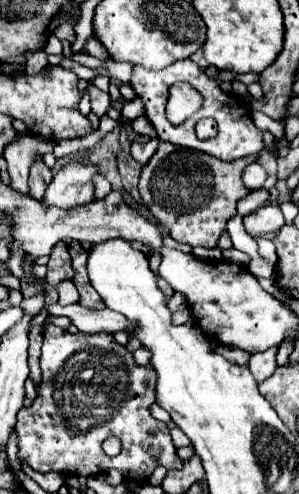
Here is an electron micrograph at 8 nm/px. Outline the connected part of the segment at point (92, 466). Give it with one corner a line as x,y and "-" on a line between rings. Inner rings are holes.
49,326
45,328
45,338
43,338
43,350
41,350
41,370
43,370
43,388
37,390
37,400
29,406
29,408
21,408
19,410
19,416
17,416
17,434
19,434
19,454
17,458
19,460
25,460
33,470
37,472
61,472
65,476
93,476
99,475
101,472
107,472
111,468
119,470
125,478
149,478
153,474
153,470
157,466
165,466
165,468
183,468
183,460
177,456
175,452
175,446
171,442
171,436
169,436
169,428
163,424
163,422
157,422
151,414
149,414
149,406
155,402
155,372
151,372
151,368
147,366
137,366
135,360
133,360
133,354
125,348
125,346
119,346
111,334
71,334
71,332
65,332
57,326
-
109,436
117,436
121,440
121,454
117,458
111,458
107,456
103,450
101,450
101,444
105,438

